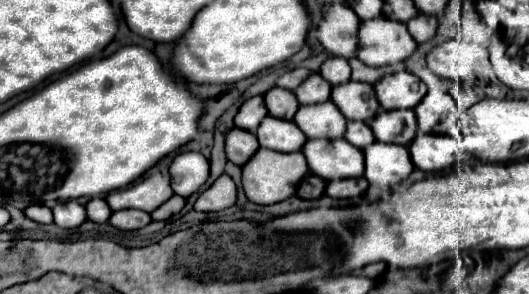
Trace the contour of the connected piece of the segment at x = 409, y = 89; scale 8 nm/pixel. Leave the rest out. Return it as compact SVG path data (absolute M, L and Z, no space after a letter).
M406 70L384 76L374 90L384 110L416 108L416 104L426 96L426 84Z

